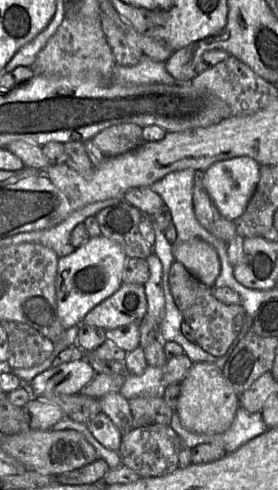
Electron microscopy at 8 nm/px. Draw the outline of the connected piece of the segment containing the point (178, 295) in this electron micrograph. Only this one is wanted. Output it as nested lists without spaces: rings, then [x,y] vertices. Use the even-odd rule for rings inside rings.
[[[174,261],[170,267],[169,287],[184,322],[193,331],[195,344],[215,358],[226,355],[246,321],[247,314],[244,307],[224,304],[216,299],[210,287],[195,278],[177,261]]]

